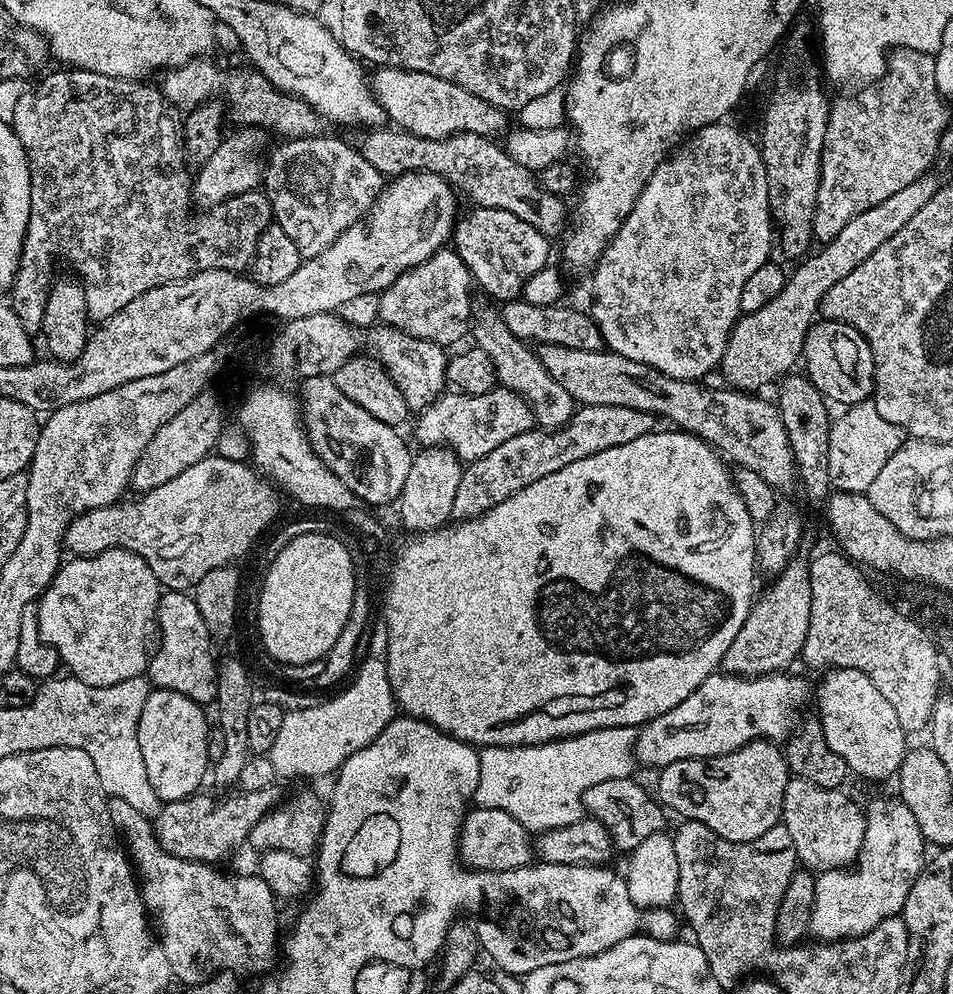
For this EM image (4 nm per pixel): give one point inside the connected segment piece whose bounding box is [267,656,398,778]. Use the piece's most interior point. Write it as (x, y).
(311, 742)

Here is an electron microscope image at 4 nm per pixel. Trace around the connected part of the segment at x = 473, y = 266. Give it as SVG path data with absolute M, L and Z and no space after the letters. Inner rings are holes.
M473 207L471 211L457 219L451 238L454 251L462 258L479 291L481 288L499 302L515 301L523 293L527 280L549 263L549 237L534 230L530 222L522 222L522 218L510 214L510 210Z

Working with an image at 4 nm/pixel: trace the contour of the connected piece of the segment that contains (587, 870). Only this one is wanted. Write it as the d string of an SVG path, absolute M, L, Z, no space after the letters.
M533 862L526 868L516 868L512 872L484 872L482 878L482 886L484 886L484 894L486 894L486 902L482 902L478 906L475 915L480 921L475 921L476 937L480 940L480 947L485 957L489 956L497 965L499 971L507 972L509 976L522 978L530 970L538 970L538 966L554 966L554 962L570 962L574 958L586 958L587 956L597 956L606 950L610 950L610 946L614 946L618 942L622 942L626 938L637 935L641 931L640 916L642 910L634 902L634 898L630 898L630 890L628 889L627 879L623 875L620 876L612 869L612 866L593 866L591 864L545 864L543 862Z

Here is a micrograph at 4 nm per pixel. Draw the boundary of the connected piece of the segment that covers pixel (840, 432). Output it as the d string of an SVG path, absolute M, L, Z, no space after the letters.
M867 400L847 407L840 419L831 423L828 461L832 488L846 493L867 493L879 471L904 444L906 434L887 422L878 412L875 401Z

